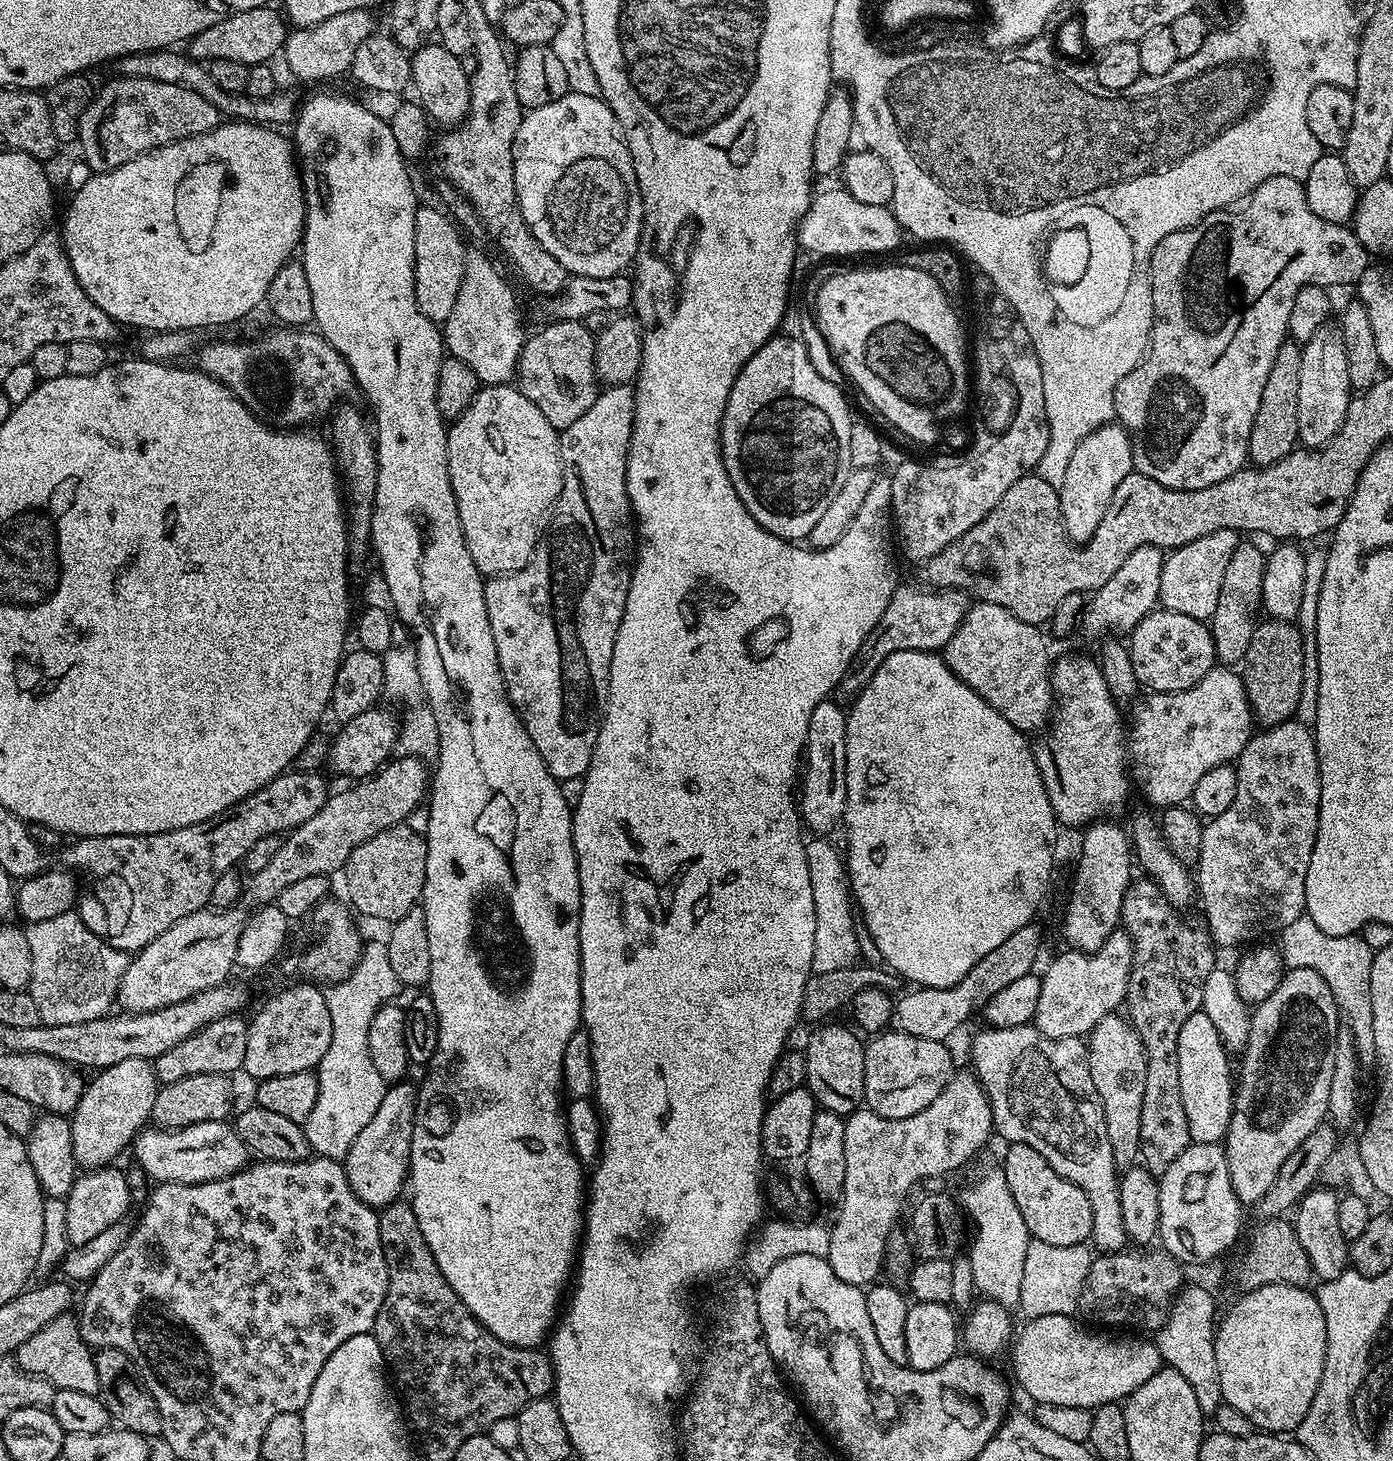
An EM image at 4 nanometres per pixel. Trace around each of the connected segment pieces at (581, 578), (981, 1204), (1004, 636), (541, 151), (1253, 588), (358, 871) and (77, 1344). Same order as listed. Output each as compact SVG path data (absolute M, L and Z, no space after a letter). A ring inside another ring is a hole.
M614 384L605 387L596 397L596 401L569 428L560 432L560 457L564 467L564 485L560 491L560 499L554 505L554 515L547 525L546 531L536 541L534 554L522 566L522 570L508 572L504 576L494 576L484 580L484 597L486 598L486 614L490 618L490 630L494 634L494 646L498 654L500 672L504 676L504 684L508 688L508 699L516 708L520 721L526 726L534 746L538 746L538 754L542 754L542 762L546 762L546 770L561 782L579 781L590 766L590 758L594 754L594 742L598 742L600 719L604 717L604 707L608 701L608 675L610 674L610 658L614 654L614 638L618 638L618 622L622 622L622 610L626 610L626 594L630 590L632 565L638 547L638 537L634 527L632 503L627 490L627 462L632 427L634 426L635 391L627 384Z
M996 1170L978 1177L958 1196L958 1204L963 1211L964 1208L968 1211L968 1216L976 1227L972 1245L966 1249L975 1291L981 1297L1001 1304L1003 1308L1015 1309L1022 1294L1022 1270L1026 1267L1026 1250L1030 1235L1026 1222L1015 1205L1014 1195L1007 1188L1003 1171Z
M976 602L942 650L953 674L1025 734L1039 733L1054 712L1053 661L1050 656L1048 660L1048 644L1040 632L1037 625L1014 618L1002 606Z
M570 90L562 98L558 98L558 102L550 102L546 106L538 106L525 111L518 126L518 134L514 138L512 161L514 162L516 197L518 198L518 206L522 210L522 218L526 218L526 226L530 226L530 230L534 234L534 238L538 238L542 250L546 250L546 254L554 254L554 258L558 258L558 262L562 262L562 266L569 274L585 276L586 278L610 278L621 275L627 269L624 267L627 264L629 267L635 261L636 251L640 245L642 226L644 225L642 194L638 186L638 174L634 174L634 162L630 158L628 143L624 141L622 126L603 98L578 94Z
M1242 540L1235 548L1229 565L1226 566L1225 577L1222 578L1218 594L1218 603L1210 621L1216 659L1221 665L1236 666L1244 661L1262 608L1262 578L1265 574L1266 560L1264 550L1261 551L1248 540Z
M407 823L374 834L370 842L362 842L344 863L342 877L348 887L347 899L361 917L395 922L421 903L426 882L426 850L428 841L421 833L410 830Z
M65 1314L54 1318L34 1338L22 1342L14 1354L14 1358L30 1374L40 1376L43 1380L49 1380L56 1389L78 1390L82 1394L97 1395L100 1391L98 1386L98 1370L93 1349L82 1338L80 1333L80 1321L75 1315Z

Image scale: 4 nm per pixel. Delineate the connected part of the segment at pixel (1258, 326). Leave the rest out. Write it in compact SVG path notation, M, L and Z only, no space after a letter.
M1291 175L1266 178L1266 182L1258 185L1247 197L1246 203L1240 207L1237 207L1235 210L1217 210L1212 212L1209 216L1202 217L1193 228L1183 228L1174 234L1166 234L1166 238L1162 238L1162 242L1158 242L1158 246L1152 255L1152 335L1150 337L1150 347L1145 352L1144 358L1141 360L1139 366L1134 370L1130 370L1130 374L1126 374L1126 378L1122 378L1122 382L1118 382L1116 393L1114 394L1114 406L1116 407L1115 419L1123 424L1124 429L1128 432L1128 437L1132 439L1133 469L1142 474L1146 474L1146 478L1154 478L1154 482L1162 482L1162 486L1173 488L1174 490L1193 492L1194 490L1202 490L1206 486L1214 486L1214 482L1222 482L1222 478L1230 478L1230 474L1234 474L1239 468L1245 467L1249 463L1248 443L1250 442L1250 430L1254 430L1254 418L1258 414L1258 406L1262 402L1262 386L1266 386L1266 378L1270 375L1270 366L1274 366L1274 358L1277 357L1278 350L1289 339L1288 323L1290 322L1290 310L1294 310L1294 298L1298 294L1298 290L1311 284L1329 290L1335 289L1335 284L1355 285L1362 278L1362 274L1366 271L1370 263L1370 253L1364 248L1362 242L1358 240L1353 229L1342 224L1331 224L1322 218L1318 218L1318 214L1314 214L1314 210L1310 210L1310 206L1306 202L1303 183L1295 180Z

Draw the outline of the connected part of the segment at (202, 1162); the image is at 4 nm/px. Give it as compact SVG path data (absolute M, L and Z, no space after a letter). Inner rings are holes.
M222 1120L198 1122L185 1128L148 1126L134 1141L136 1160L145 1177L162 1184L201 1184L241 1172L249 1163L250 1151L231 1123Z

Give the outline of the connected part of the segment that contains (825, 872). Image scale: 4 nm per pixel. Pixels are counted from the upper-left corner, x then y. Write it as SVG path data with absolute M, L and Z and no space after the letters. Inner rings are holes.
M812 838L804 845L815 910L814 953L811 959L814 974L851 968L860 958L847 863L841 851L839 854L837 848L826 840L828 839Z

